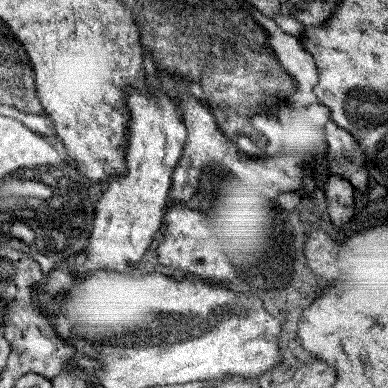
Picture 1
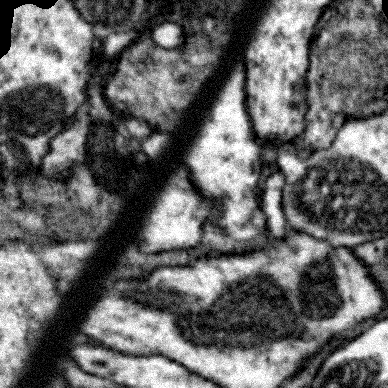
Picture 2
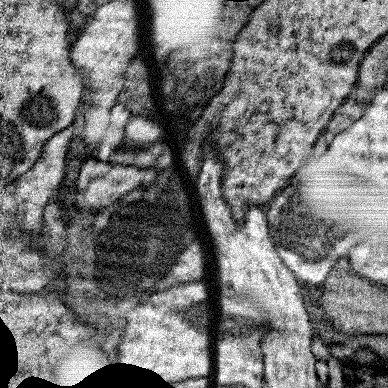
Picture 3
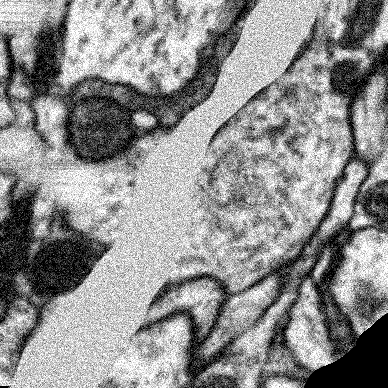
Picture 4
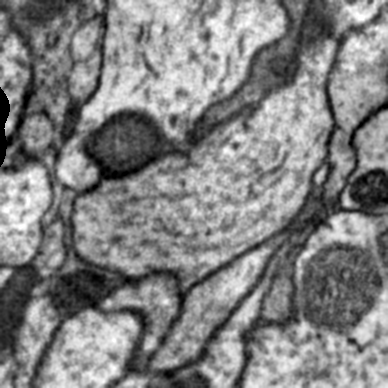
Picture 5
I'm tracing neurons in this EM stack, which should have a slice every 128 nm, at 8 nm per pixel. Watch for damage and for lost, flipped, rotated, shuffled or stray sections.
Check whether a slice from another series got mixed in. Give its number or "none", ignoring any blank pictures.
none

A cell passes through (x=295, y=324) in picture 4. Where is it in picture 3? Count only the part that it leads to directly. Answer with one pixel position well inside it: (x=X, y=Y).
(x=250, y=269)

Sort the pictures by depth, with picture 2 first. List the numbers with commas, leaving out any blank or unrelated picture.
2, 1, 3, 4, 5

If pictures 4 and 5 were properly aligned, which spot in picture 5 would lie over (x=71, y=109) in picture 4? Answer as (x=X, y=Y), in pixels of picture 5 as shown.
(x=96, y=126)

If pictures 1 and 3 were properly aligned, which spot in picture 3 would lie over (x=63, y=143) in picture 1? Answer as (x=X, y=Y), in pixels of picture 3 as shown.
(x=309, y=145)

